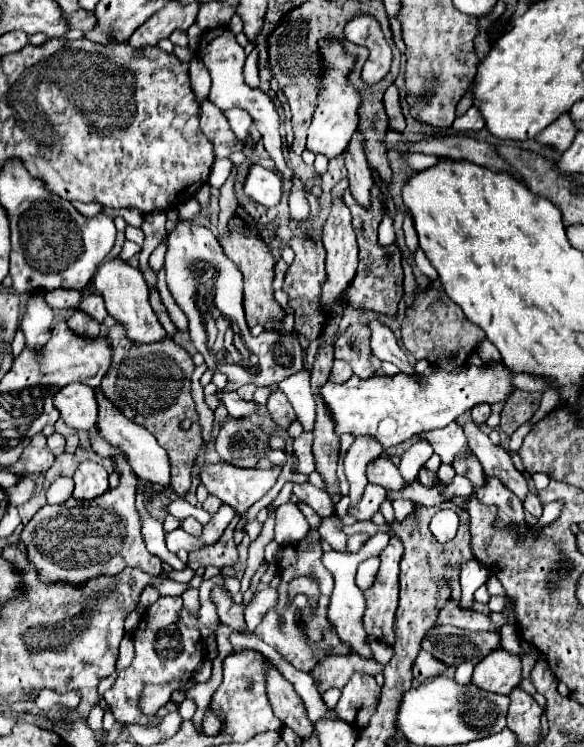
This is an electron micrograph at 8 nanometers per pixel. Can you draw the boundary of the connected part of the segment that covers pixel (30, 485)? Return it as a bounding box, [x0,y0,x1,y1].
[4,477,34,507]

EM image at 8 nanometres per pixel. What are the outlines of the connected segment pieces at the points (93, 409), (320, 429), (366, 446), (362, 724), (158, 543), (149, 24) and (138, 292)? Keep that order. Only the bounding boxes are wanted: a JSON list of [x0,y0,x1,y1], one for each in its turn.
[[54,383,98,429],[314,397,340,503],[344,437,382,505],[336,673,380,731],[136,479,186,571],[128,3,200,49],[94,257,166,345]]

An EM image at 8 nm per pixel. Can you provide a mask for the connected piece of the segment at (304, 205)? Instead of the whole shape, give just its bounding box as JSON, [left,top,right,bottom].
[290,179,310,221]

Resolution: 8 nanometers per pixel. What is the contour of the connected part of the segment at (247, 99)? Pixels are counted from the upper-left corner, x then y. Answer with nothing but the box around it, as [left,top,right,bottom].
[198,27,294,179]

